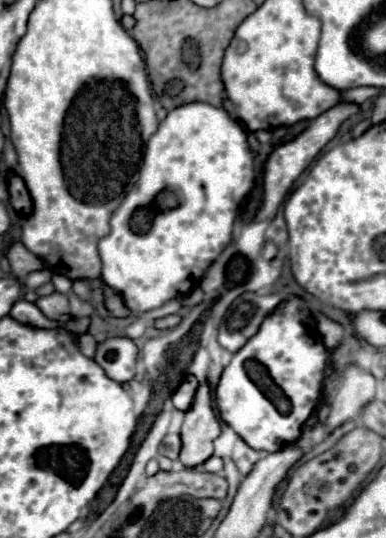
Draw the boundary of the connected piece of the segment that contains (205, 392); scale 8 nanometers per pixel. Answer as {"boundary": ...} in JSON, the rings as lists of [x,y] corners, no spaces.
{"boundary":[[[199,385],[193,405],[185,411],[185,421],[181,429],[181,463],[185,467],[197,467],[201,465],[201,461],[209,459],[219,433],[221,427],[211,407],[211,389],[209,385]]]}

